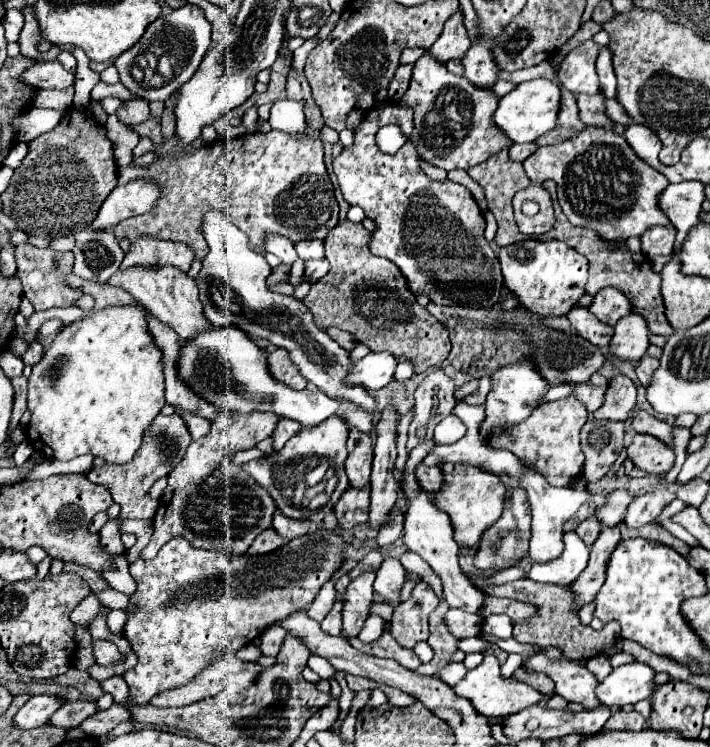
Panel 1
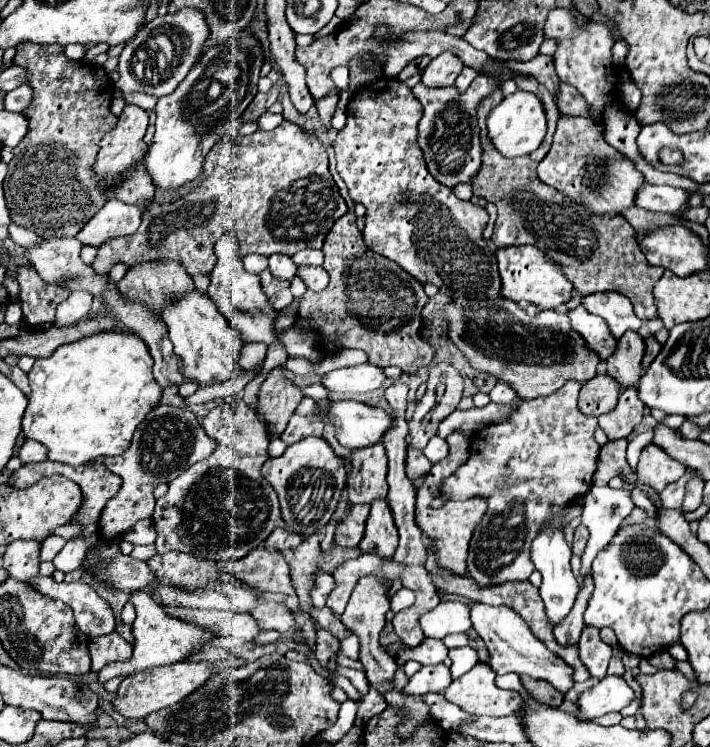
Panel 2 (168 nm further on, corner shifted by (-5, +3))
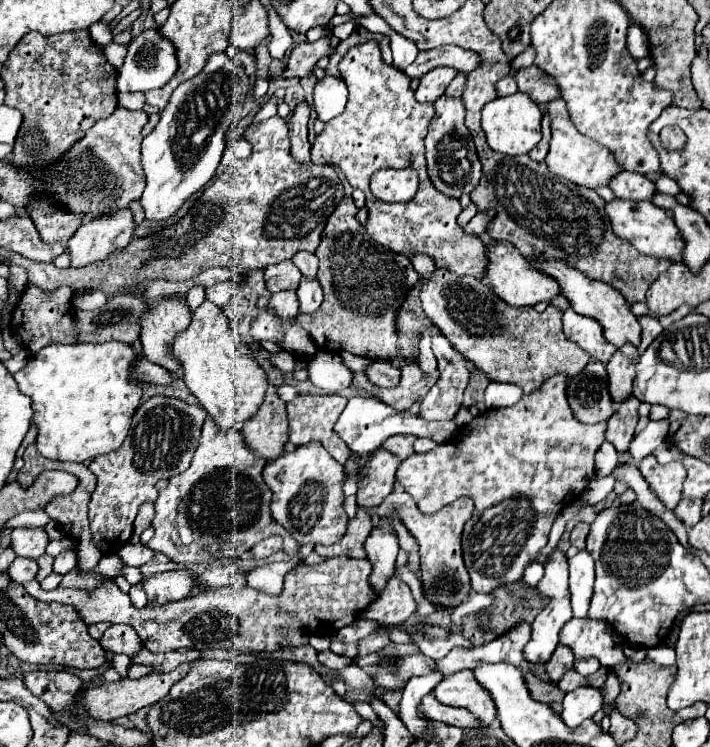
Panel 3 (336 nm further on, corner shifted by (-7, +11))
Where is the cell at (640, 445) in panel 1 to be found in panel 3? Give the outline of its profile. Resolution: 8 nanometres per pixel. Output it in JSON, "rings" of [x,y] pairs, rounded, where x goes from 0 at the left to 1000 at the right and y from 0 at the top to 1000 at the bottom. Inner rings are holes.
{"rings":[[[918,609],[901,617],[899,622],[904,639],[913,644],[918,660],[941,679],[949,681],[961,668],[961,647],[966,639],[966,628],[961,620],[946,617],[938,622],[930,622]]]}

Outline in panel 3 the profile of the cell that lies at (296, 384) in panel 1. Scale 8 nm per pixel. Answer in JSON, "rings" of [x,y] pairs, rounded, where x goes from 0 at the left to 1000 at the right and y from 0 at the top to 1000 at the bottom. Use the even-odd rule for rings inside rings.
{"rings":[[[377,515],[375,534],[361,553],[361,558],[349,561],[341,582],[346,596],[363,612],[375,617],[386,617],[400,604],[406,593],[406,561],[403,561],[403,539],[389,529],[389,515]]]}

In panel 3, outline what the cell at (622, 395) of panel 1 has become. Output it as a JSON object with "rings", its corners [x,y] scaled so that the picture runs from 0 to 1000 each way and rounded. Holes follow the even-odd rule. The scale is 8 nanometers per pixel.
{"rings":[[[887,531],[879,539],[873,539],[868,553],[856,561],[854,588],[865,596],[870,606],[885,604],[887,598],[887,590],[893,585],[893,572],[899,566],[899,542],[901,537],[896,531]]]}

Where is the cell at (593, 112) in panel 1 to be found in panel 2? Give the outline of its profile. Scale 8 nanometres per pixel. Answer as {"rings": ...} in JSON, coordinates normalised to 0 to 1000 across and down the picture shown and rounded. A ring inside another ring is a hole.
{"rings":[[[789,114],[786,124],[786,146],[792,154],[806,154],[806,157],[831,157],[831,146],[825,146],[825,133],[814,124],[814,119],[803,114]]]}

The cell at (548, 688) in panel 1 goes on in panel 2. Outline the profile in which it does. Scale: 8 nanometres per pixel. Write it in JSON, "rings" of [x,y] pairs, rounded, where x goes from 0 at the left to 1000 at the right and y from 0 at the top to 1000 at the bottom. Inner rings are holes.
{"rings":[[[732,906],[738,922],[763,944],[772,944],[772,946],[789,946],[792,944],[792,936],[794,930],[786,928],[786,922],[780,922],[772,912],[758,912],[758,909],[749,909],[749,906]]]}

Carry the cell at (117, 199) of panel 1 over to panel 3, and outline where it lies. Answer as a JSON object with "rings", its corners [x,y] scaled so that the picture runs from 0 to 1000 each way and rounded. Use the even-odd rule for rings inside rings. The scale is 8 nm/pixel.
{"rings":[[[172,280],[155,290],[138,290],[135,296],[113,301],[113,307],[93,325],[99,339],[99,357],[121,357],[152,347],[180,328],[189,312],[186,282]]]}

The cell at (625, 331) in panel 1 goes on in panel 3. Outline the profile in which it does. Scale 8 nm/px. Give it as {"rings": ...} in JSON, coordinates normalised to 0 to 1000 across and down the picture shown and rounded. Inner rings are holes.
{"rings":[[[879,462],[854,489],[856,497],[856,523],[862,537],[873,539],[879,531],[890,529],[890,510],[893,510],[893,491],[899,486],[899,467],[893,462]]]}

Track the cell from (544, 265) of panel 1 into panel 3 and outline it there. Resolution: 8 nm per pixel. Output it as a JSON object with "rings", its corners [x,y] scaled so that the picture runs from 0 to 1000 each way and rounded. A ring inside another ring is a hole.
{"rings":[[[701,323],[701,325],[696,325],[696,331],[687,333],[685,371],[687,371],[693,390],[721,411],[744,411],[744,408],[755,408],[761,403],[772,406],[777,398],[783,398],[789,392],[786,379],[777,371],[744,357],[744,352],[732,341],[732,336],[724,328],[718,328],[715,323]]]}

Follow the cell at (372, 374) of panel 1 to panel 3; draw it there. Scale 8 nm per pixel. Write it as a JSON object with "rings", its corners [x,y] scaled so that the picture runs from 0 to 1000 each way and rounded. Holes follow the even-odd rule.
{"rings":[[[445,470],[442,478],[434,483],[434,510],[442,518],[456,521],[459,526],[473,526],[487,521],[496,513],[496,497],[482,486],[473,473]]]}

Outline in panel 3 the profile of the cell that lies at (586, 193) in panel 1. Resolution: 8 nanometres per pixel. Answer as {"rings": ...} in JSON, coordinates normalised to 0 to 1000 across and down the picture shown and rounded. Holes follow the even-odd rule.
{"rings":[[[792,133],[772,135],[766,146],[775,154],[775,173],[777,173],[775,202],[769,207],[769,221],[780,234],[786,234],[786,237],[792,237],[797,242],[806,242],[811,248],[839,253],[842,248],[856,248],[859,237],[865,237],[870,229],[876,229],[868,221],[868,216],[865,216],[865,210],[862,210],[862,205],[856,199],[851,199],[839,189],[834,189],[834,186],[823,183],[817,175],[811,175],[811,170],[806,167],[806,162],[800,157],[800,146],[797,146]]]}

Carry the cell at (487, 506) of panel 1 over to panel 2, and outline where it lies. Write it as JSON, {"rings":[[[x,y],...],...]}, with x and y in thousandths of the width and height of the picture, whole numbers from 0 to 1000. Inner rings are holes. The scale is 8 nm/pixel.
{"rings":[[[637,580],[628,590],[634,593],[634,609],[606,628],[606,633],[597,641],[597,649],[589,655],[586,700],[611,724],[608,735],[614,735],[614,740],[617,740],[620,759],[625,759],[625,762],[631,762],[642,770],[651,770],[651,767],[656,767],[656,746],[659,746],[662,719],[668,716],[668,708],[673,705],[673,697],[685,689],[685,668],[668,665],[668,668],[659,668],[654,673],[625,671],[623,679],[608,679],[608,671],[617,668],[617,649],[623,649],[623,644],[628,639],[634,639],[634,633],[639,633],[645,628],[645,622],[654,622],[662,612],[662,593],[659,593],[659,585],[654,580]]]}

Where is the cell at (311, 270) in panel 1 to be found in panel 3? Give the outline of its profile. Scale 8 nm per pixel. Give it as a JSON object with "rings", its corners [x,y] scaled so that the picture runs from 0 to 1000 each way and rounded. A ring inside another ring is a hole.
{"rings":[[[425,373],[420,384],[423,419],[442,419],[454,408],[454,384],[448,373]]]}

